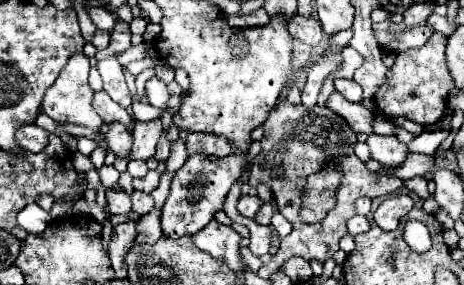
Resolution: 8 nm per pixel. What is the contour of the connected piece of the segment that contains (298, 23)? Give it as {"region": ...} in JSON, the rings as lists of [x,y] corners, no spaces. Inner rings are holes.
{"region":[[[293,16],[287,24],[287,30],[293,38],[309,44],[309,46],[317,46],[323,38],[323,28],[315,18],[303,18],[303,16]]]}

